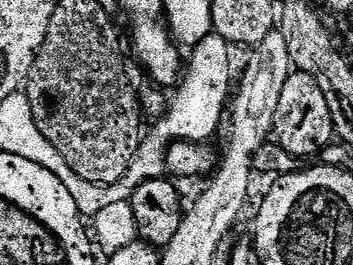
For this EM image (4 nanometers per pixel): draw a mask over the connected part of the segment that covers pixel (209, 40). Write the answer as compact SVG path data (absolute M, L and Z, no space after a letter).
M212 32L205 36L191 51L183 72L182 80L178 83L176 92L178 98L172 99L170 108L164 117L156 119L146 129L142 144L149 144L149 158L155 158L162 162L155 166L155 170L149 168L149 179L159 179L166 175L164 154L174 142L210 141L211 136L219 126L219 118L223 114L224 102L233 86L231 80L236 81L240 73L247 69L251 60L254 47L249 44L227 42L217 33Z

